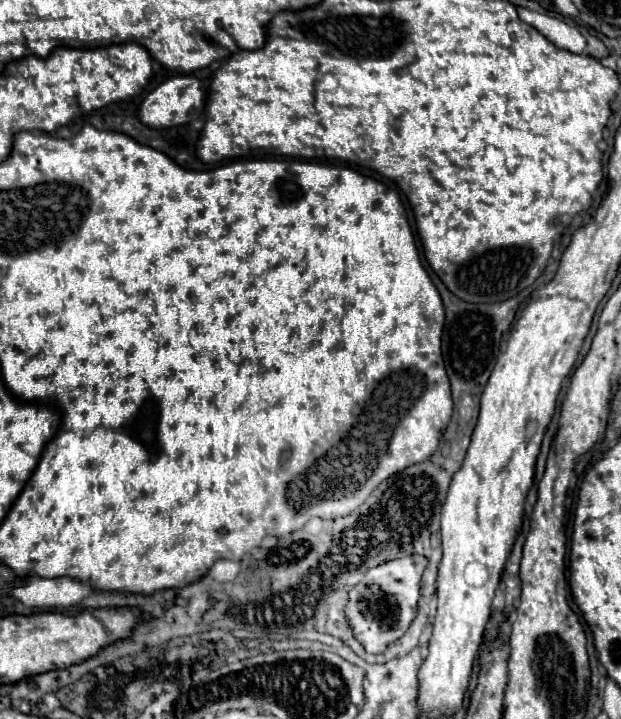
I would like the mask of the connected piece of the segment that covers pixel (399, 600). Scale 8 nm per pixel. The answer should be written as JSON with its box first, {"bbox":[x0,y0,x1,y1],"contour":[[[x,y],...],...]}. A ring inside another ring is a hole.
{"bbox":[346,556,426,654],"contour":[[[420,556],[390,560],[382,566],[368,570],[364,574],[364,580],[360,580],[352,588],[346,616],[366,652],[382,654],[390,642],[396,642],[408,630],[410,622],[416,616],[416,606],[420,598],[420,576],[424,572],[424,566],[426,560]]]}

